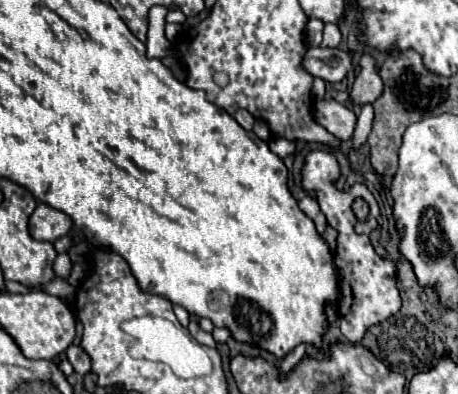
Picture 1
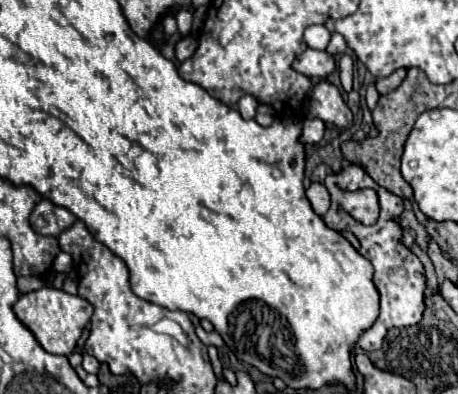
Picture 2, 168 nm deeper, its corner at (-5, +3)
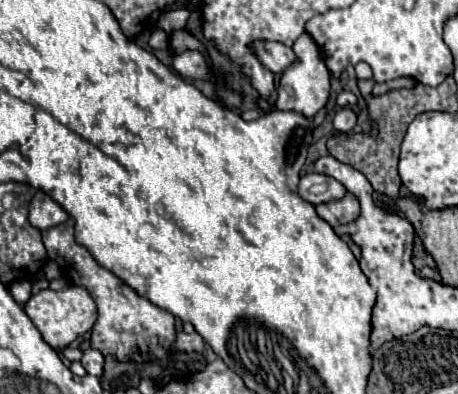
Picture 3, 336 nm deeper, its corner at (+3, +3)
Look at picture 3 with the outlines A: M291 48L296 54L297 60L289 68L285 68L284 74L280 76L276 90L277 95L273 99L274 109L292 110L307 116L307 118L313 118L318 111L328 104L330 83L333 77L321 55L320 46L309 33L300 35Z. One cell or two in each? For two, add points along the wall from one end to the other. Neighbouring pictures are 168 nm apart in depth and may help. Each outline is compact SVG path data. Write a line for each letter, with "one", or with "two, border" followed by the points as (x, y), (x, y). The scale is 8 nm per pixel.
A: one

